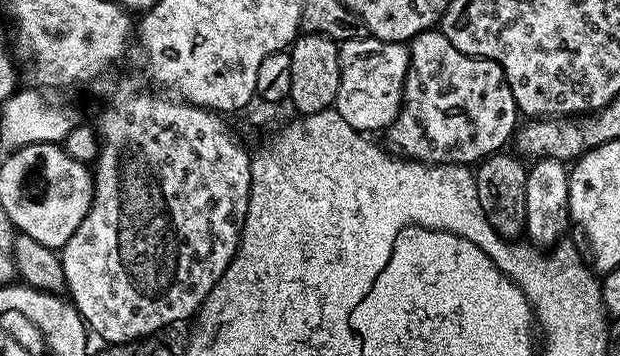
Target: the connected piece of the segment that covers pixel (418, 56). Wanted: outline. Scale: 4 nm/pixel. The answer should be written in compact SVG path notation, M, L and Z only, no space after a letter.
M428 29L415 36L410 40L409 50L411 64L403 86L403 107L385 131L385 146L392 155L416 159L419 163L475 165L487 156L502 152L512 142L521 112L513 101L513 89L501 65L491 59L477 59L453 49L453 45L449 45L443 32L438 29Z

